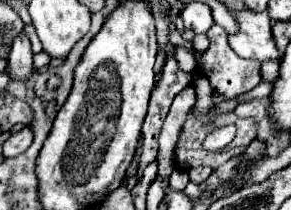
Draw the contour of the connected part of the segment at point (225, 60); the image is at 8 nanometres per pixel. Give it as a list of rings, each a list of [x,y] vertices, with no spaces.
[[[212,25],[206,35],[210,39],[210,47],[202,55],[200,73],[210,79],[212,89],[230,99],[252,91],[262,81],[262,63],[242,59],[230,51],[228,35],[220,25]]]

